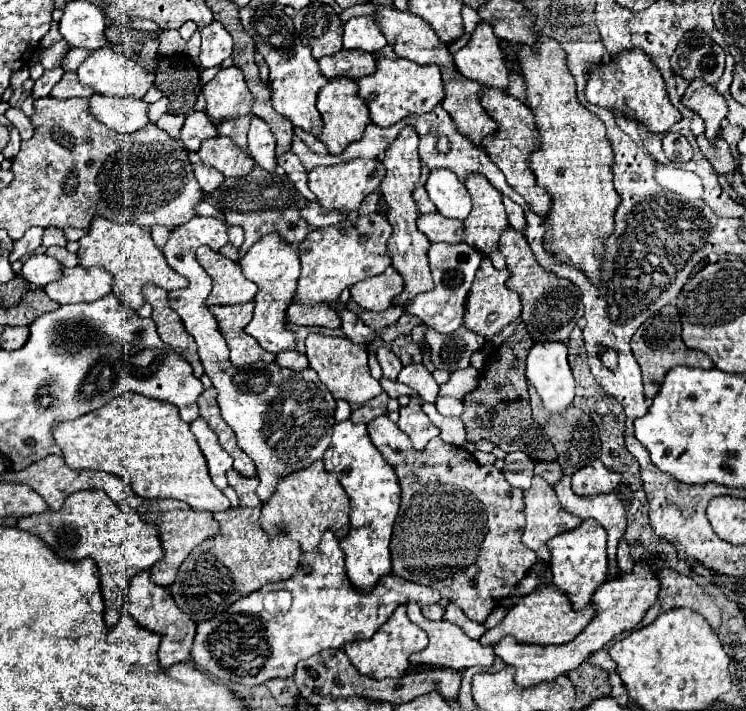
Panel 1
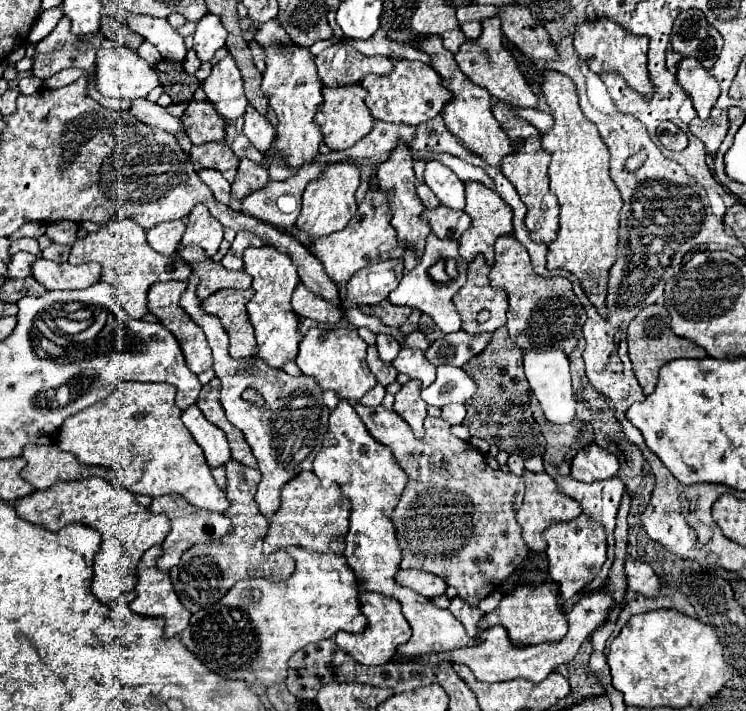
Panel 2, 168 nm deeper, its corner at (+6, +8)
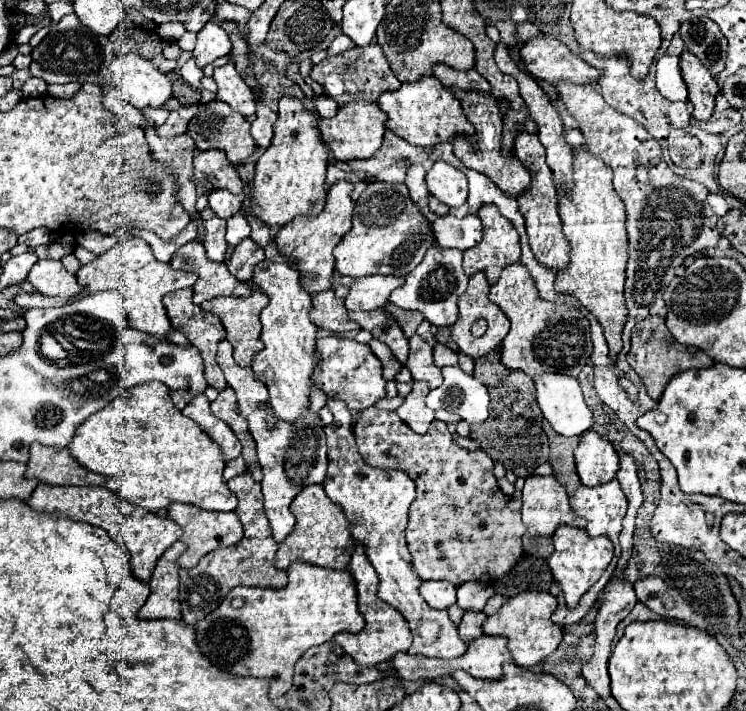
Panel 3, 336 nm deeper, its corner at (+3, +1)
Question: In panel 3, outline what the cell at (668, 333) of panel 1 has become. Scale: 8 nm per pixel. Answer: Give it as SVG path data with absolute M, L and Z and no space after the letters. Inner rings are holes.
M658 315L648 317L640 323L636 323L636 327L632 329L632 347L628 351L628 363L630 367L638 373L638 377L642 379L642 385L646 389L646 393L658 401L666 383L672 379L672 375L682 373L686 369L702 369L702 367L710 367L714 361L710 357L706 357L704 351L696 349L696 347L688 347L688 345L680 345L668 331L666 321Z

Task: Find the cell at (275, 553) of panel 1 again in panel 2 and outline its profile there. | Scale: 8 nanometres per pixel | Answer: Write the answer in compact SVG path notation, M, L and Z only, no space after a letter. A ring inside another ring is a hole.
M229 460L225 468L227 468L227 490L225 492L227 492L227 498L231 500L231 506L225 510L225 514L233 522L233 532L209 544L193 546L181 556L181 562L169 570L173 588L181 604L189 612L199 612L201 608L207 608L219 602L225 596L225 592L239 580L249 580L249 578L287 580L295 568L295 562L285 550L279 550L269 556L265 556L261 550L263 536L267 536L267 528L269 528L267 520L263 518L263 514L259 512L255 504L255 492L257 492L261 474L235 460Z

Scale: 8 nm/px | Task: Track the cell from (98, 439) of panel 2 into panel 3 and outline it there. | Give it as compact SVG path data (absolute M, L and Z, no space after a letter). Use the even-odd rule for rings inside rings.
M144 383L144 387L124 389L112 403L108 403L104 409L90 415L76 429L66 449L88 471L94 471L106 477L118 477L124 483L126 499L152 513L166 509L174 501L190 503L208 511L234 511L236 509L238 501L234 493L228 491L222 479L222 471L226 463L220 455L218 445L210 437L206 437L204 431L198 425L194 425L194 421L184 417L174 407L170 389L162 383Z

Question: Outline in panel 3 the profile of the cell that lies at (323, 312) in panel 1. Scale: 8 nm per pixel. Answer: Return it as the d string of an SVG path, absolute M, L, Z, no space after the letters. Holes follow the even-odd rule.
M320 291L312 297L310 319L320 329L328 329L328 331L334 331L334 333L358 329L358 325L348 319L348 311L344 307L344 301L338 299L334 295L334 291Z

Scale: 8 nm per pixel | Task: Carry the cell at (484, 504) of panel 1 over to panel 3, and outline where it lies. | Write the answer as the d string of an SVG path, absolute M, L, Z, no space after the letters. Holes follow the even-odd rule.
M368 407L360 413L354 423L354 437L358 443L358 451L366 463L374 467L402 469L416 483L416 499L410 505L406 541L412 555L412 567L420 579L446 579L460 587L466 581L480 581L492 585L510 573L510 569L522 557L522 535L526 533L526 525L522 523L520 509L522 501L504 495L492 471L492 459L484 451L468 451L460 447L444 421L436 421L430 425L426 435L414 433L396 411L382 411L376 407Z

